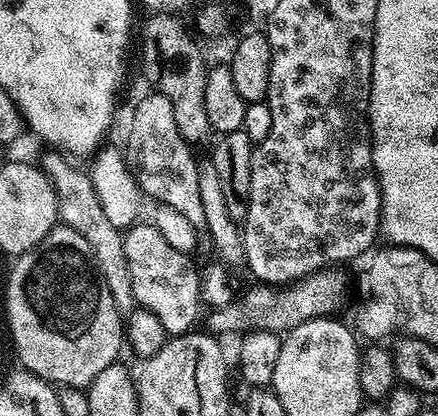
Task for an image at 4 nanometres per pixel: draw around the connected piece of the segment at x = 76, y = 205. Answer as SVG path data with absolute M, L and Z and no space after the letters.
M47 150L39 166L45 176L53 184L56 190L57 213L60 221L66 226L83 234L87 238L88 244L92 247L94 261L98 267L98 272L107 282L111 296L115 299L117 309L123 314L128 314L136 308L137 303L134 298L134 291L131 290L131 274L127 267L127 258L123 249L124 235L117 229L101 206L101 202L96 194L89 174L83 169L71 164L64 153L57 150Z

